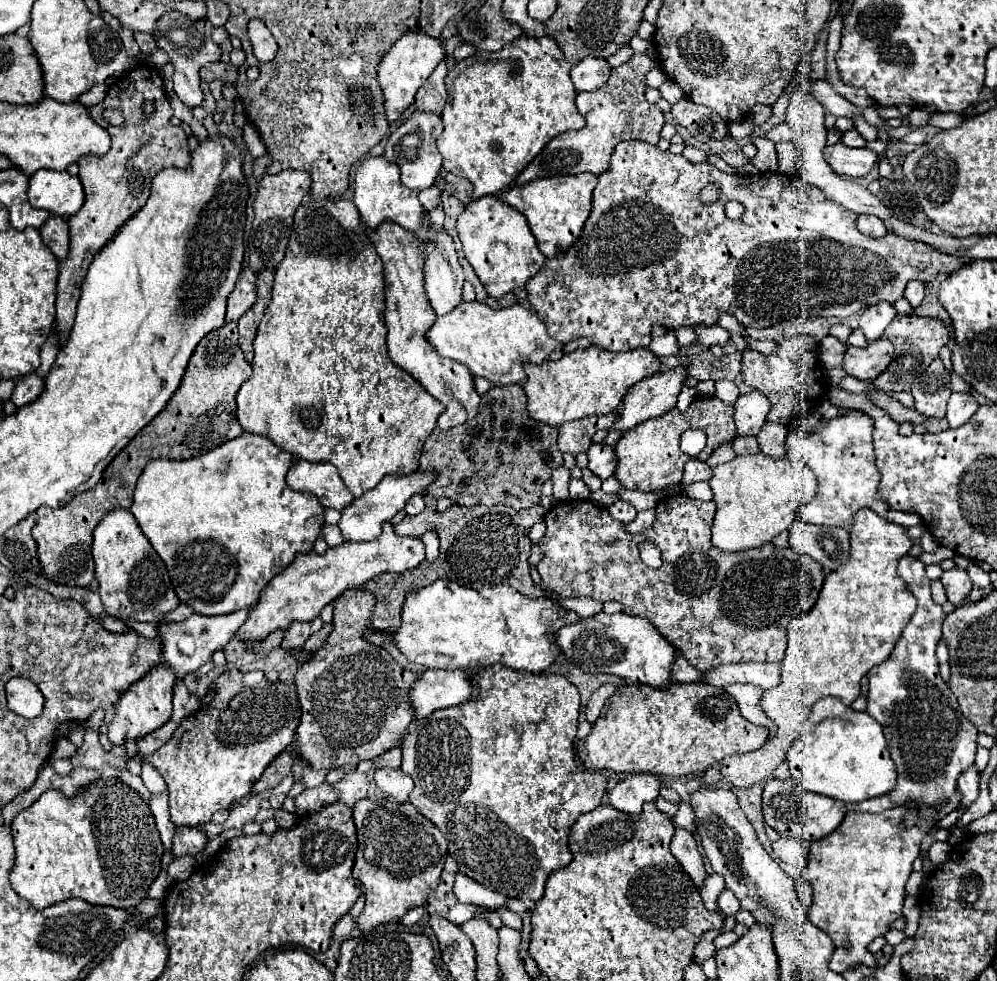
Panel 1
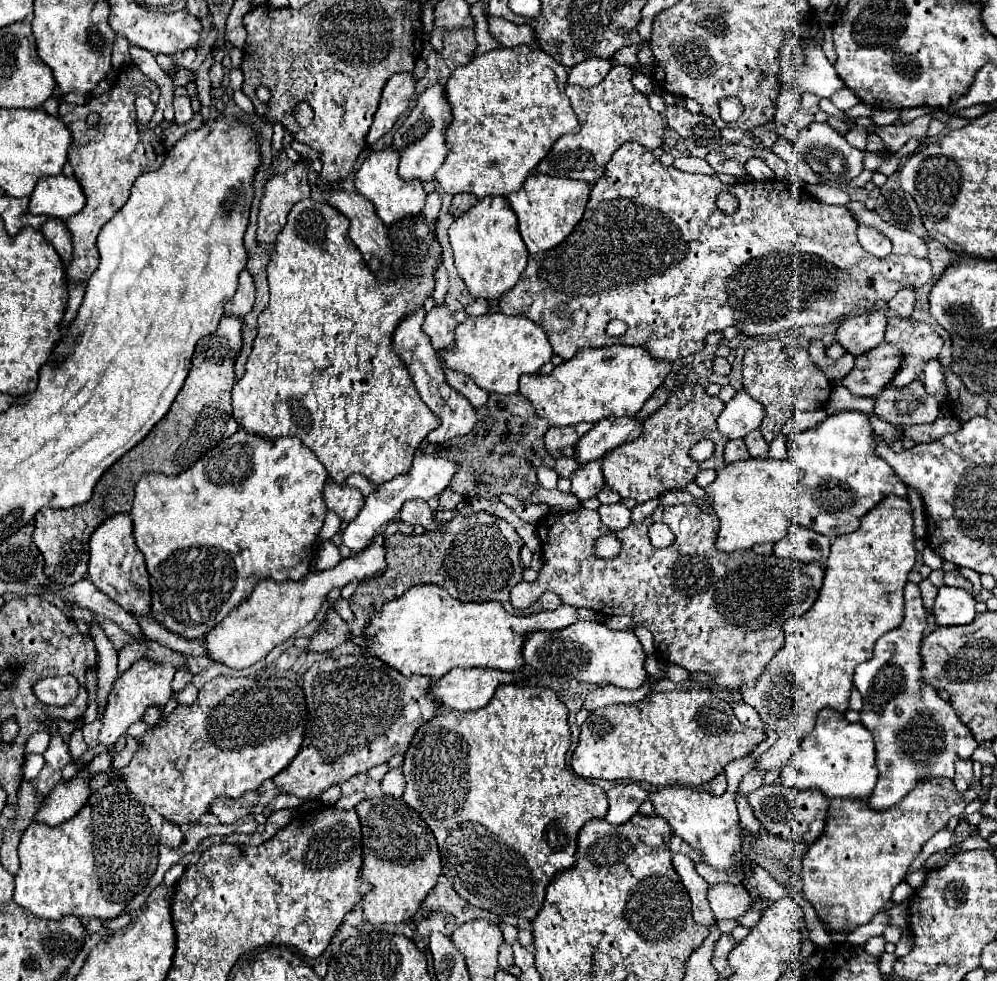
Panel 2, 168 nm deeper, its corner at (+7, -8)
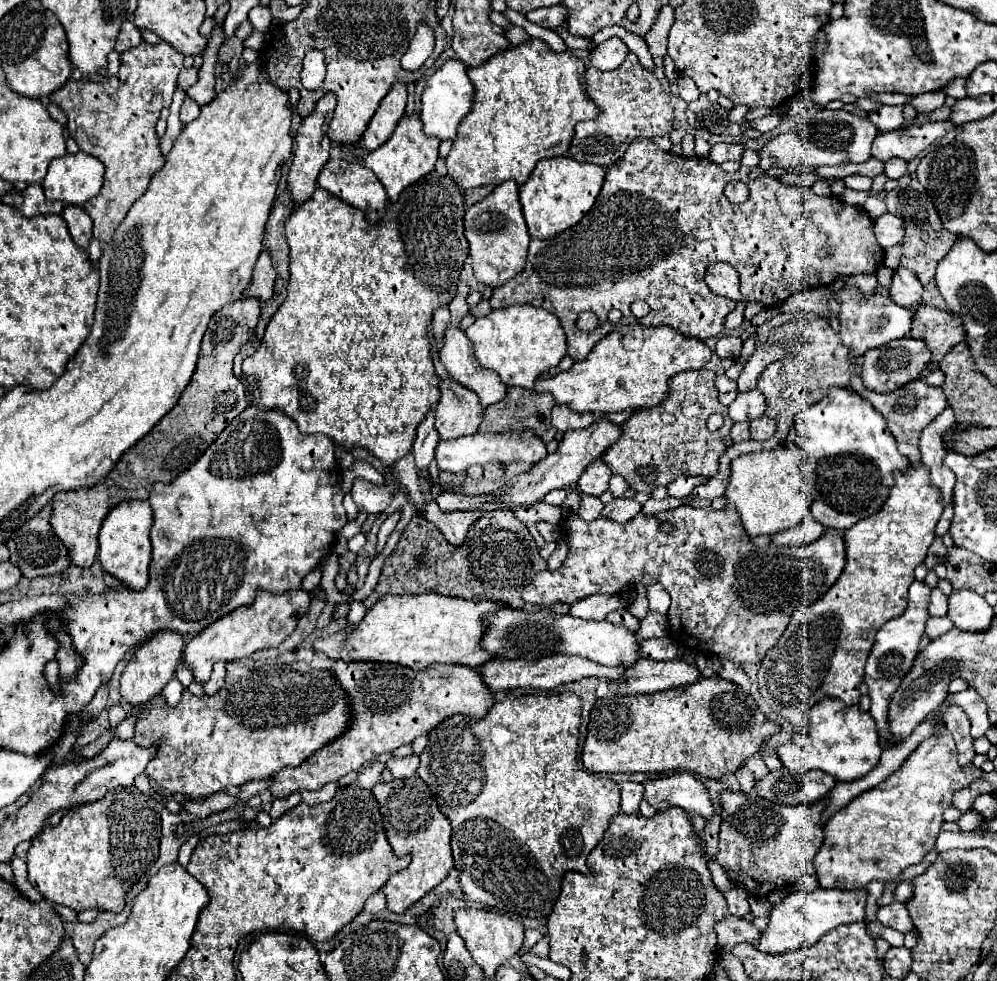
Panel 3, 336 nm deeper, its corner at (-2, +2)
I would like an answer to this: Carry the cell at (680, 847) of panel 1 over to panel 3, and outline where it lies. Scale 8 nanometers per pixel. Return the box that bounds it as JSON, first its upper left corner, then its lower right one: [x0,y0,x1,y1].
[716,916,762,952]

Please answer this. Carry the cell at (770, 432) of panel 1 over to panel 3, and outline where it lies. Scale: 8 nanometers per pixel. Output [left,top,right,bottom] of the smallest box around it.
[750,416,776,440]

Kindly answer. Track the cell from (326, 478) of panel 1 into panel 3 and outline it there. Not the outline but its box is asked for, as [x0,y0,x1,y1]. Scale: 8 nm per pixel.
[350,478,392,514]

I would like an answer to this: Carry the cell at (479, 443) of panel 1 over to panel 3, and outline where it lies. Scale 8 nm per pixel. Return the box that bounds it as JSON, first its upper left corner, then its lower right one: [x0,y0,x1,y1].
[478,388,554,436]

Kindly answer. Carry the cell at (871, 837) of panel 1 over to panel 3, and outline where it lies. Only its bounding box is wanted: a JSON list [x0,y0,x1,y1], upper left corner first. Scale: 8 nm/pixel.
[814,732,980,888]

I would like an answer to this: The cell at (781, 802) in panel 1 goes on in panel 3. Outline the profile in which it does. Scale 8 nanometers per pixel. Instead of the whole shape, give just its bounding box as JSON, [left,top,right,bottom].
[756,768,836,804]

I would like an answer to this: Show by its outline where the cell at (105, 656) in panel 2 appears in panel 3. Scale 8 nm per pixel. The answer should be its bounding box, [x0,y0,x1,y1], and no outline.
[6,504,70,578]

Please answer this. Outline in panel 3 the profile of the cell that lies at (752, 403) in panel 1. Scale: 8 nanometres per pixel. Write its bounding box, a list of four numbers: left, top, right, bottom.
[728,390,764,422]

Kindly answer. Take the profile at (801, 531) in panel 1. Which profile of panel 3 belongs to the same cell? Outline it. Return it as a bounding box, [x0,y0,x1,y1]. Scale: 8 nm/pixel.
[770,516,826,546]

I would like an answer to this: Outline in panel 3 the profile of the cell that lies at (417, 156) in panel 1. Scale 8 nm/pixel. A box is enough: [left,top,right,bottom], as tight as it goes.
[420,60,474,140]

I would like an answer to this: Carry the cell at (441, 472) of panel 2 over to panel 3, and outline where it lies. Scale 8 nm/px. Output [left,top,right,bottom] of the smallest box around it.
[436,430,546,472]

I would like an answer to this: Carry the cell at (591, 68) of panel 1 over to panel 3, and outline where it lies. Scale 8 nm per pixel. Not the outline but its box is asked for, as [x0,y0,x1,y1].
[592,38,628,70]

